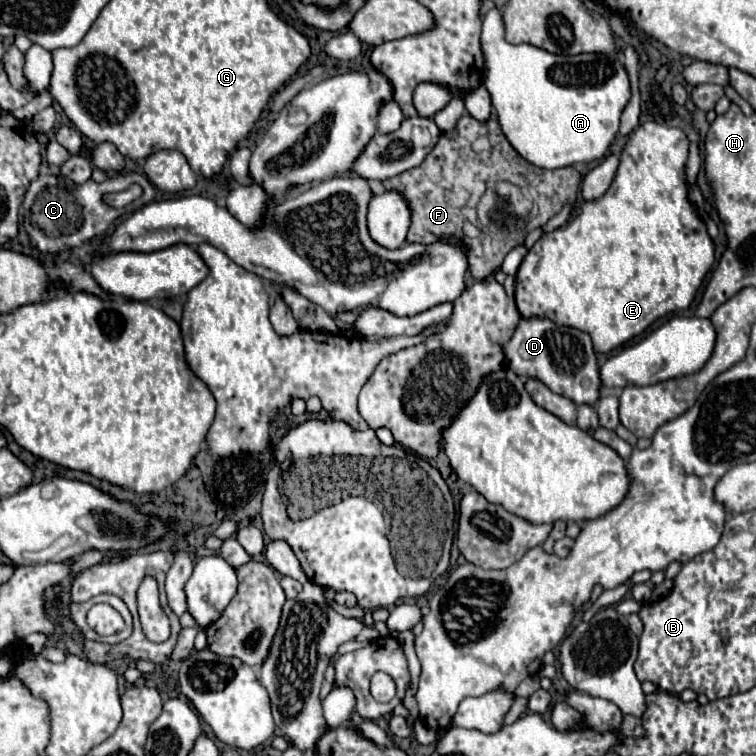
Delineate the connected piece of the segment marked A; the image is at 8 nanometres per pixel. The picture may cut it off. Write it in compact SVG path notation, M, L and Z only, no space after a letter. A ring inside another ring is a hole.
M489 10L483 20L481 48L485 56L485 88L491 94L493 108L499 116L505 138L511 146L531 164L539 168L563 168L575 162L593 162L605 156L617 130L619 118L631 100L629 74L617 54L551 54L531 44L509 44L505 40L505 28L501 12Z

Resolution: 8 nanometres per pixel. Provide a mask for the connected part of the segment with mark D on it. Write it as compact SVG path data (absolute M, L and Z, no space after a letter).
M521 318L515 334L507 344L503 344L503 354L509 368L527 378L539 378L555 394L573 400L577 406L595 406L601 398L601 376L597 366L597 356L587 332L557 326L547 318Z

